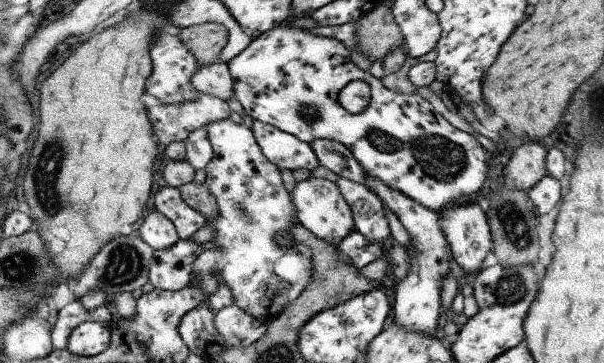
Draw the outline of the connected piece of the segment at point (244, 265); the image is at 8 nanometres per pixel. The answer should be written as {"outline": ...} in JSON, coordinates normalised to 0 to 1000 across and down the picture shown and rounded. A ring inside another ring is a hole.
{"outline":[[[379,322],[343,342],[339,358],[346,369],[354,424],[339,463],[343,477],[339,507],[346,529],[356,540],[361,567],[359,601],[344,601],[341,614],[356,634],[351,664],[359,672],[359,683],[326,702],[320,727],[316,782],[326,785],[339,815],[351,813],[363,793],[353,755],[363,749],[366,782],[376,782],[376,793],[386,810],[389,840],[429,882],[447,887],[495,821],[495,810],[512,788],[518,766],[518,722],[513,700],[482,645],[482,623],[488,623],[492,612],[482,532],[469,510],[464,463],[445,446],[432,419],[417,355],[386,336]],[[462,639],[469,639],[482,667],[462,678],[455,661]]]}

